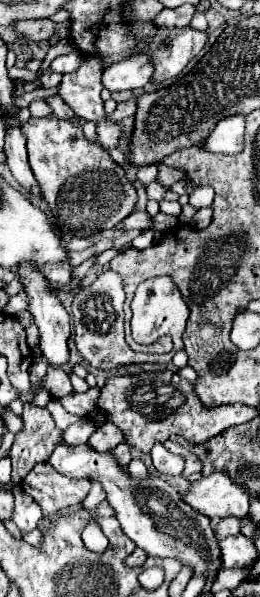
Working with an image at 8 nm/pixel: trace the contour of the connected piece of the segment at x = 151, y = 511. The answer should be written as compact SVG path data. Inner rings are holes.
M89 443L85 445L57 445L49 463L55 471L73 477L89 479L101 483L107 493L107 503L115 511L117 521L121 523L123 533L141 547L147 557L171 557L177 559L183 567L189 567L193 575L203 575L205 581L215 581L221 569L221 551L215 531L207 515L189 507L179 491L171 487L159 475L149 473L143 479L133 479L125 467L121 467L111 451L95 451Z

